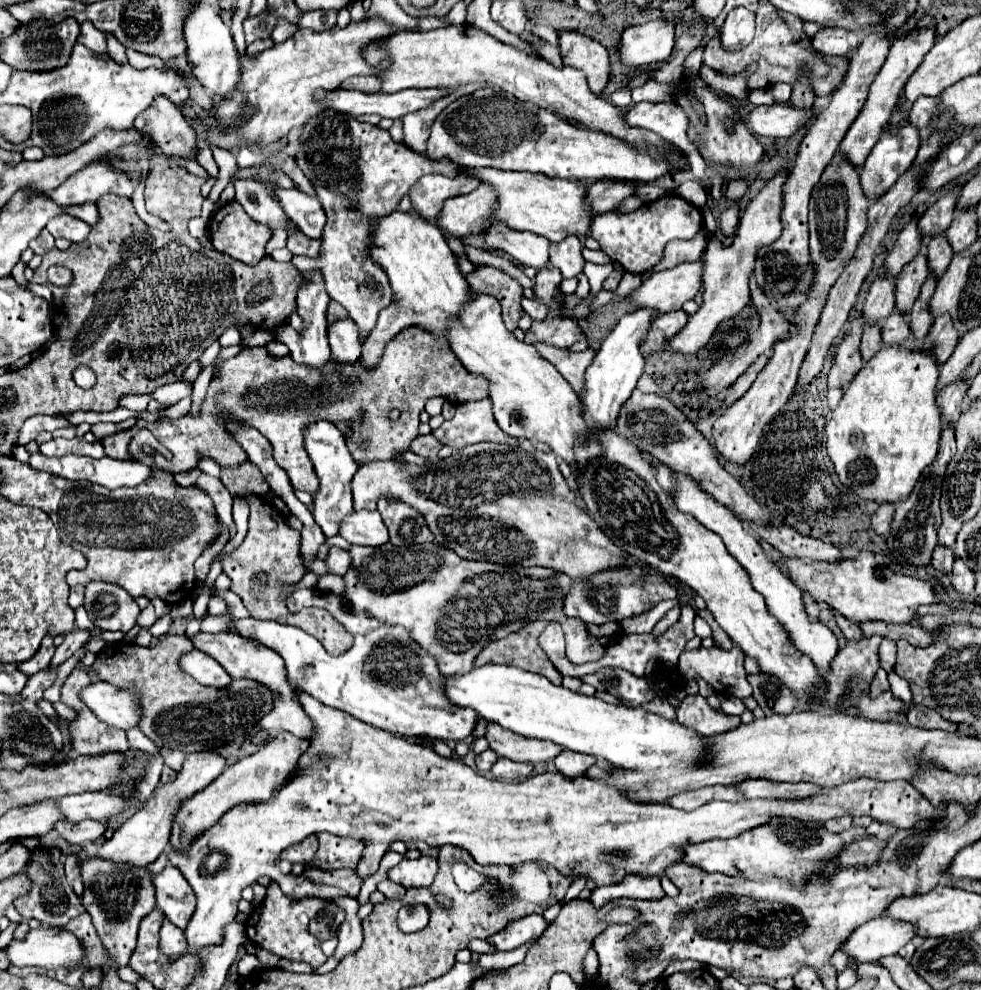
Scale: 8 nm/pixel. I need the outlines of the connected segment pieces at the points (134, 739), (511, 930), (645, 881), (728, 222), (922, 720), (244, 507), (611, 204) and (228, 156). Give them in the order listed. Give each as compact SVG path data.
M140 728L128 730L126 734L128 734L128 740L130 740L132 750L136 750L136 752L148 752L148 754L156 754L156 752L160 752L160 750L156 748L156 744L154 744L148 736L144 736L144 734L140 732Z
M530 914L518 920L512 920L504 930L492 934L486 942L490 942L496 950L514 950L532 938L540 938L546 930L546 920L538 914Z
M626 876L622 884L616 884L616 892L612 892L612 900L616 898L640 898L640 900L658 900L664 896L658 876Z
M732 206L732 208L728 208L728 210L722 212L722 216L720 216L720 228L722 228L722 232L726 236L732 236L736 232L736 224L738 224L738 208Z
M914 706L906 714L906 718L914 726L928 726L928 728L938 728L938 730L946 730L946 732L956 732L956 724L944 720L936 710L926 708L926 706Z
M235 496L233 498L232 515L237 528L236 535L230 539L222 550L221 554L231 552L244 540L248 530L248 518L250 508L245 497Z
M602 180L594 182L588 188L588 202L592 204L594 212L612 212L618 210L620 202L634 196L634 184L624 184L618 180Z
M210 146L212 148L212 152L214 152L214 160L216 160L216 164L218 164L218 168L220 168L220 174L218 174L218 182L216 182L216 186L212 188L212 192L210 192L210 200L218 200L218 194L226 188L226 184L230 182L230 176L234 174L234 172L238 172L240 168L236 166L236 154L232 154L232 152L228 152L228 150L222 150L222 148L216 148L216 146Z

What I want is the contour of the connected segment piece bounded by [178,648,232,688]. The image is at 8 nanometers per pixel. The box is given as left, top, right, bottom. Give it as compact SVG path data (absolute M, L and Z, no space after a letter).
M196 648L182 654L178 664L186 674L190 674L194 680L198 680L200 684L206 684L206 686L222 688L222 686L228 686L232 680L214 658L210 658L208 654L204 654Z

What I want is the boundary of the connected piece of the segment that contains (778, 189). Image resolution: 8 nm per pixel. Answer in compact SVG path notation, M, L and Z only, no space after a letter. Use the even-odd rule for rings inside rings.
M786 172L776 174L760 192L758 196L748 204L742 220L738 234L734 238L732 246L723 246L716 236L717 222L710 210L707 208L703 212L704 225L709 233L708 248L704 252L704 302L700 310L690 316L688 324L676 338L668 342L668 350L682 352L682 354L694 354L700 348L708 344L712 338L716 326L722 320L728 320L736 316L748 302L750 302L750 288L748 288L748 278L754 272L754 258L758 248L772 244L780 234L782 234L782 224L780 224L780 206L782 206L782 182L786 180Z

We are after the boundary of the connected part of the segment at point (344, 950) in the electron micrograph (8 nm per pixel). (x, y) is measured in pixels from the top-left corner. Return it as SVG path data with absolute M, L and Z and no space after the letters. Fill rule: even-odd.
M336 898L334 902L342 910L346 910L346 920L340 926L338 946L334 950L334 958L342 960L344 956L348 956L354 950L358 950L358 946L362 944L362 926L360 926L360 918L356 916L356 910L358 910L356 898Z

